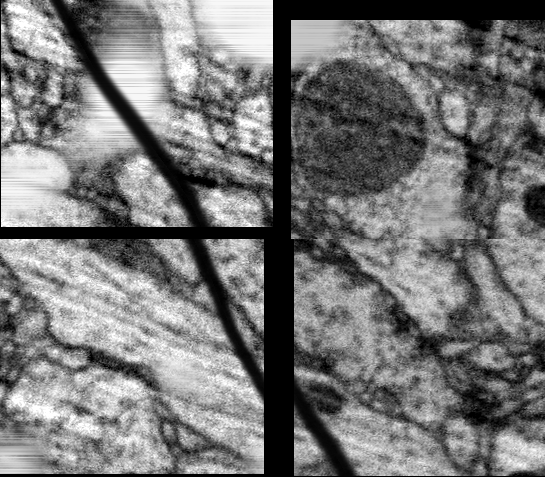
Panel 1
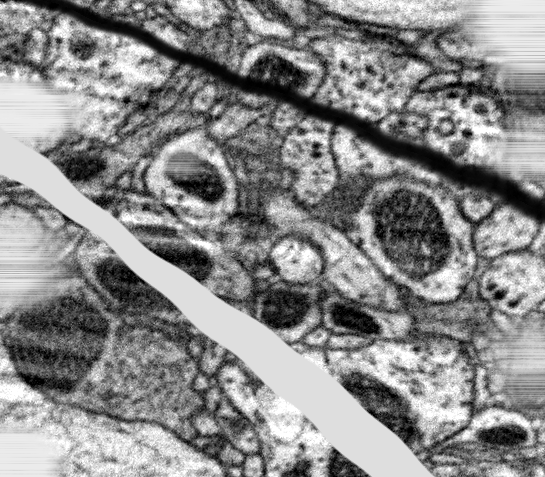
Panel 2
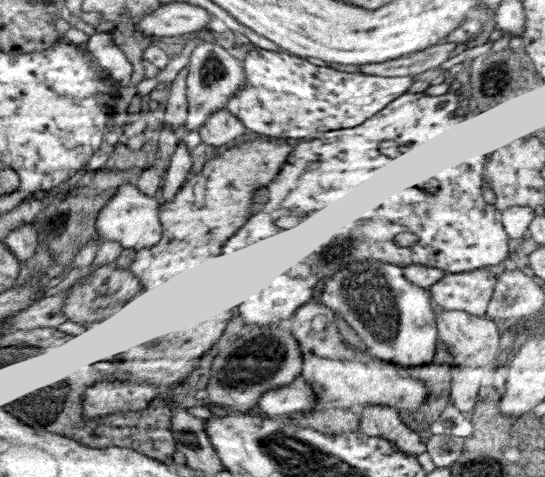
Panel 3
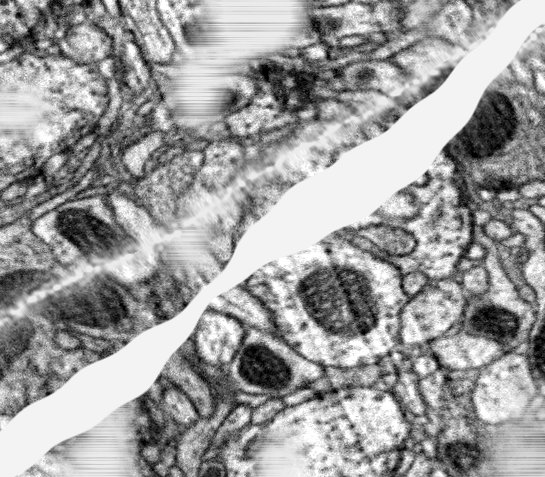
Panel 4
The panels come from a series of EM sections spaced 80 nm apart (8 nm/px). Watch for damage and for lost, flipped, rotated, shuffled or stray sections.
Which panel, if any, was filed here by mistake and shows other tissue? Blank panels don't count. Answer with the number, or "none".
1

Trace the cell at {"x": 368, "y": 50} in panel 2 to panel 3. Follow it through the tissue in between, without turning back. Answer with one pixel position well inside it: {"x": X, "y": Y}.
{"x": 291, "y": 95}

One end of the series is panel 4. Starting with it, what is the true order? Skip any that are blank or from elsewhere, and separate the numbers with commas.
4, 2, 3

